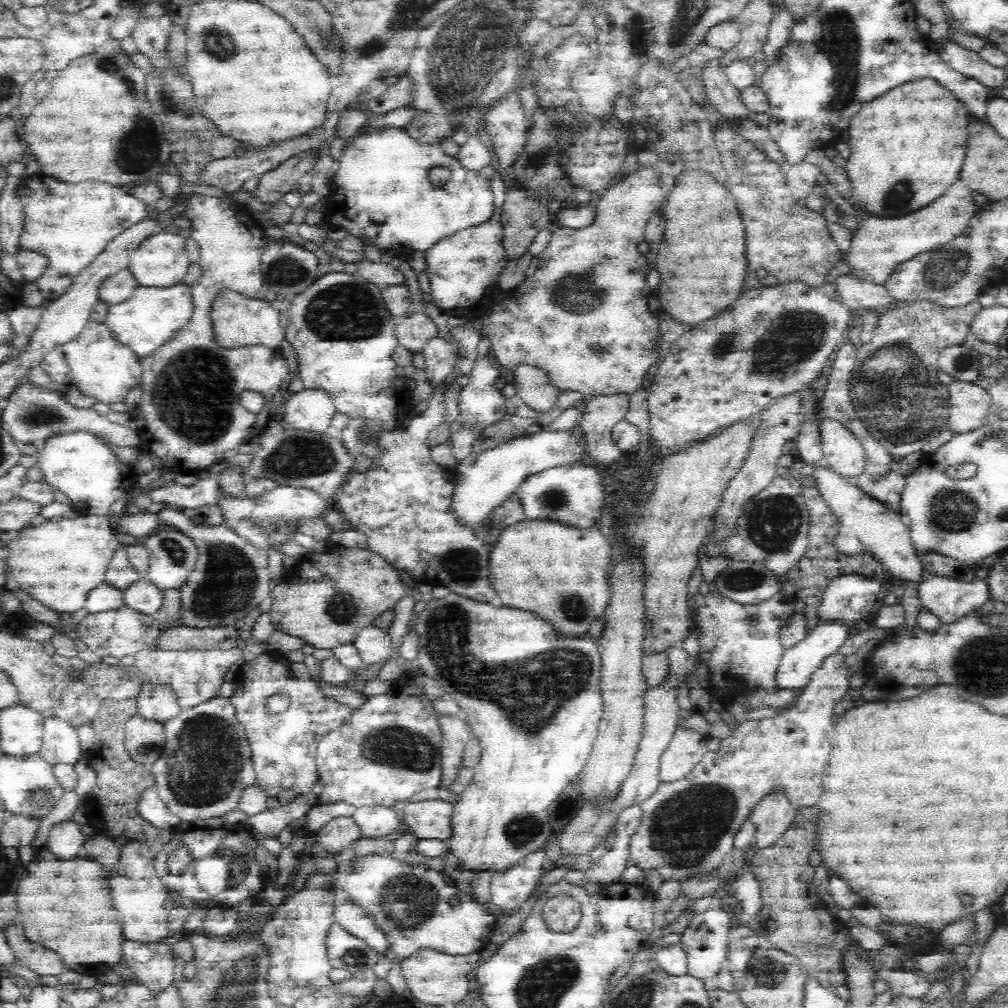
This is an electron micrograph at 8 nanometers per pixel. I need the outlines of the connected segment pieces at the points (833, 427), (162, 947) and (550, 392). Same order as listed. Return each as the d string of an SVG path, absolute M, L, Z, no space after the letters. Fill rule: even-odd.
M821 415L817 425L822 449L820 463L846 478L864 472L866 453L851 429L826 415Z
M124 940L123 965L130 966L134 980L152 990L154 998L160 989L173 982L174 948L166 942Z
M519 364L512 369L516 395L538 414L555 409L560 391L551 383L548 373L536 365Z

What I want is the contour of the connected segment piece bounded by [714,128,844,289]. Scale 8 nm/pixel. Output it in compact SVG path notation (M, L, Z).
M720 128L714 142L724 165L724 186L734 195L748 236L750 282L758 268L772 274L779 282L799 281L824 289L824 276L844 254L828 232L826 219L796 200L787 185L786 173L755 147L745 135Z

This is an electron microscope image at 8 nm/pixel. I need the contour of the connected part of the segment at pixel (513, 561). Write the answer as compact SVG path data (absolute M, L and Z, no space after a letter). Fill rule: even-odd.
M524 519L522 522L502 531L502 535L497 540L496 545L492 547L492 552L490 552L489 579L503 606L506 606L506 608L516 608L516 610L524 610L524 612L530 612L534 616L540 616L542 620L546 620L556 630L558 635L565 636L566 638L574 638L574 636L582 636L582 634L587 635L592 622L603 616L609 603L609 568L611 567L612 546L601 529L603 528L594 526L590 530L578 530L577 528L570 528L551 520L544 520L542 522L541 520Z

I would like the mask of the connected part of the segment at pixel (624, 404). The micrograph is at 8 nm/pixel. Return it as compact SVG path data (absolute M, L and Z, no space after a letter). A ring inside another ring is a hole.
M625 395L588 398L578 429L585 435L588 456L597 467L611 468L624 455L611 437L612 427L625 418L630 397Z

